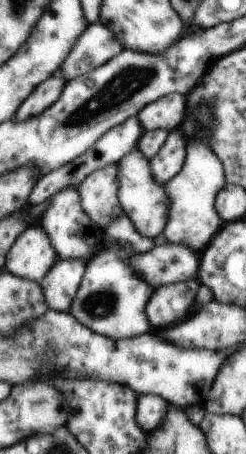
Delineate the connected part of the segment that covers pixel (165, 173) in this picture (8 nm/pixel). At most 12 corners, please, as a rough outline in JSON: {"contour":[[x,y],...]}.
{"contour":[[181,127],[171,130],[152,174],[165,185],[181,171],[187,144]]}

